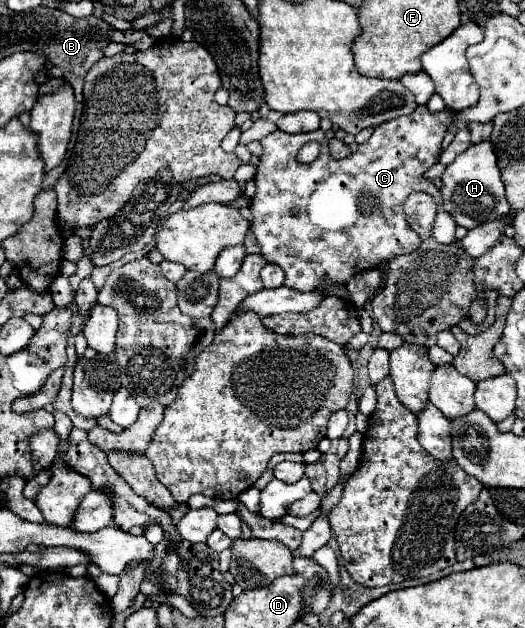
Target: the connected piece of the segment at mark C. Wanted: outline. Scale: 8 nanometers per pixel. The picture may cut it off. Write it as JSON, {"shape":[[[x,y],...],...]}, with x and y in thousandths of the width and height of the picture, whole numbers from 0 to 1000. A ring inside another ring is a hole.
{"shape":[[[794,167],[794,174],[783,183],[752,186],[737,196],[726,196],[714,202],[710,215],[703,218],[699,228],[684,231],[676,244],[669,244],[661,253],[634,253],[623,234],[623,218],[611,205],[596,212],[539,212],[539,209],[520,209],[509,218],[497,221],[501,231],[501,250],[490,266],[486,291],[490,291],[490,307],[478,317],[474,333],[482,336],[482,355],[478,368],[490,377],[490,387],[497,393],[497,406],[505,416],[531,422],[543,435],[543,454],[562,463],[608,463],[619,467],[619,454],[657,454],[669,441],[680,435],[691,435],[699,428],[722,425],[726,419],[737,419],[741,412],[771,403],[787,403],[802,390],[802,377],[779,361],[768,336],[771,317],[790,307],[790,304],[810,304],[825,311],[825,317],[836,326],[836,342],[829,349],[825,361],[825,377],[836,387],[863,387],[867,384],[867,355],[851,336],[844,336],[840,323],[840,307],[829,301],[829,291],[821,285],[806,285],[806,279],[836,256],[840,247],[840,225],[844,225],[844,202],[851,202],[851,189],[859,189],[859,180],[836,177],[836,183],[813,177],[810,167]],[[585,225],[608,225],[611,228],[611,247],[592,260],[577,263],[562,253],[566,240],[585,228]],[[558,333],[570,333],[570,342],[554,342]]]}

